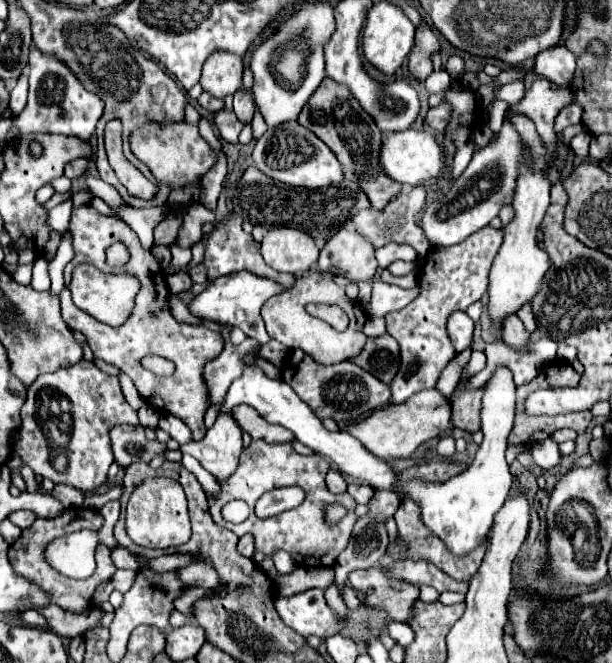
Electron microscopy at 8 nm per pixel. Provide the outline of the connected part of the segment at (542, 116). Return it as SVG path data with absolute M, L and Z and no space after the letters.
M535 79L533 85L529 87L527 95L519 105L515 105L515 111L525 113L535 121L537 133L541 135L545 147L547 147L547 161L555 159L555 149L557 149L557 135L553 131L553 121L557 113L565 107L571 105L573 97L571 91L567 89L551 89L547 79Z

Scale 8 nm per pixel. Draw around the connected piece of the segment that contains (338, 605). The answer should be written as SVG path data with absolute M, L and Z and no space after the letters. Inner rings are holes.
M332 583L325 589L324 597L327 604L339 615L346 616L348 613L348 608L345 605L341 595L338 592L338 589L335 583Z

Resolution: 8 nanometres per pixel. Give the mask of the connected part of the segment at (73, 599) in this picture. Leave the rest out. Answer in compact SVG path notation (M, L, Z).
M71 507L71 509L65 509L55 519L37 519L9 547L11 567L15 569L15 573L19 573L19 577L27 577L27 581L35 581L35 585L39 585L41 589L45 589L47 593L51 593L51 603L55 603L61 609L65 609L69 613L75 613L75 615L85 613L89 609L89 605L91 605L91 599L93 599L95 589L99 585L111 581L111 577L117 571L117 567L111 561L111 551L107 547L99 547L99 561L97 561L95 573L89 579L85 579L85 581L75 581L71 577L63 577L61 573L55 573L55 569L51 569L51 565L47 565L45 549L47 549L47 545L53 539L57 539L61 535L69 535L69 533L75 533L75 531L81 531L81 529L99 529L101 525L103 525L103 515L97 509L89 509L89 507L85 507L85 509L83 507Z

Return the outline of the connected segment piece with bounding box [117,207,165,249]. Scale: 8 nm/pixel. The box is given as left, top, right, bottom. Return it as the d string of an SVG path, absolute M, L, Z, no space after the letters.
M123 207L123 209L117 209L117 213L131 229L135 229L143 249L149 249L153 245L153 227L165 217L163 209L161 207L155 207L155 209Z

